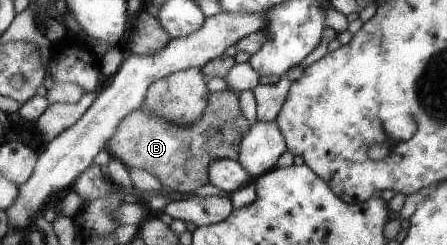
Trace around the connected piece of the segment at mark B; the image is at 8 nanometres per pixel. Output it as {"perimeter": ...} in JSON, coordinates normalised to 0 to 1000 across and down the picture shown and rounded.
{"perimeter":[[[510,363],[477,376],[468,392],[465,441],[434,510],[387,510],[360,478],[338,469],[322,433],[298,449],[268,494],[257,551],[242,576],[237,612],[248,645],[268,649],[282,686],[318,686],[342,710],[365,759],[378,763],[385,780],[430,788],[436,767],[468,743],[470,669],[488,649],[532,657],[539,571],[557,547],[562,522],[564,506],[539,441],[535,380]]]}

